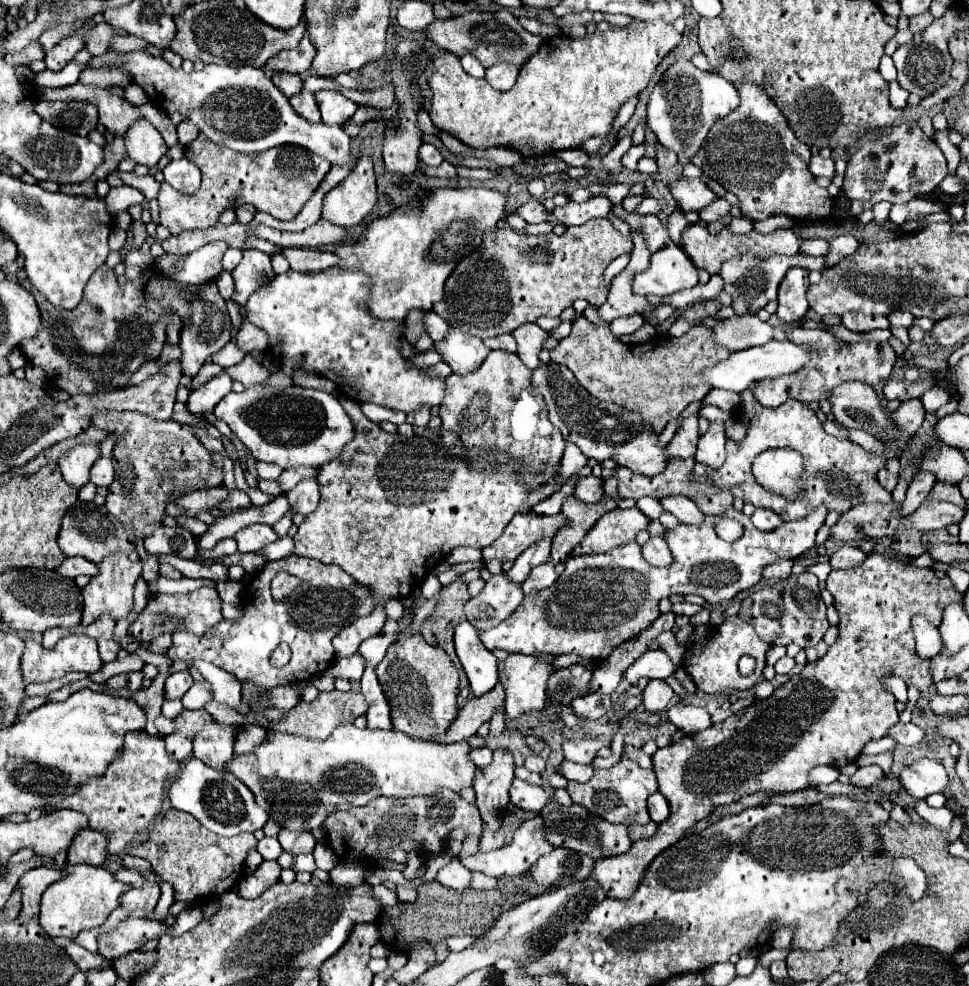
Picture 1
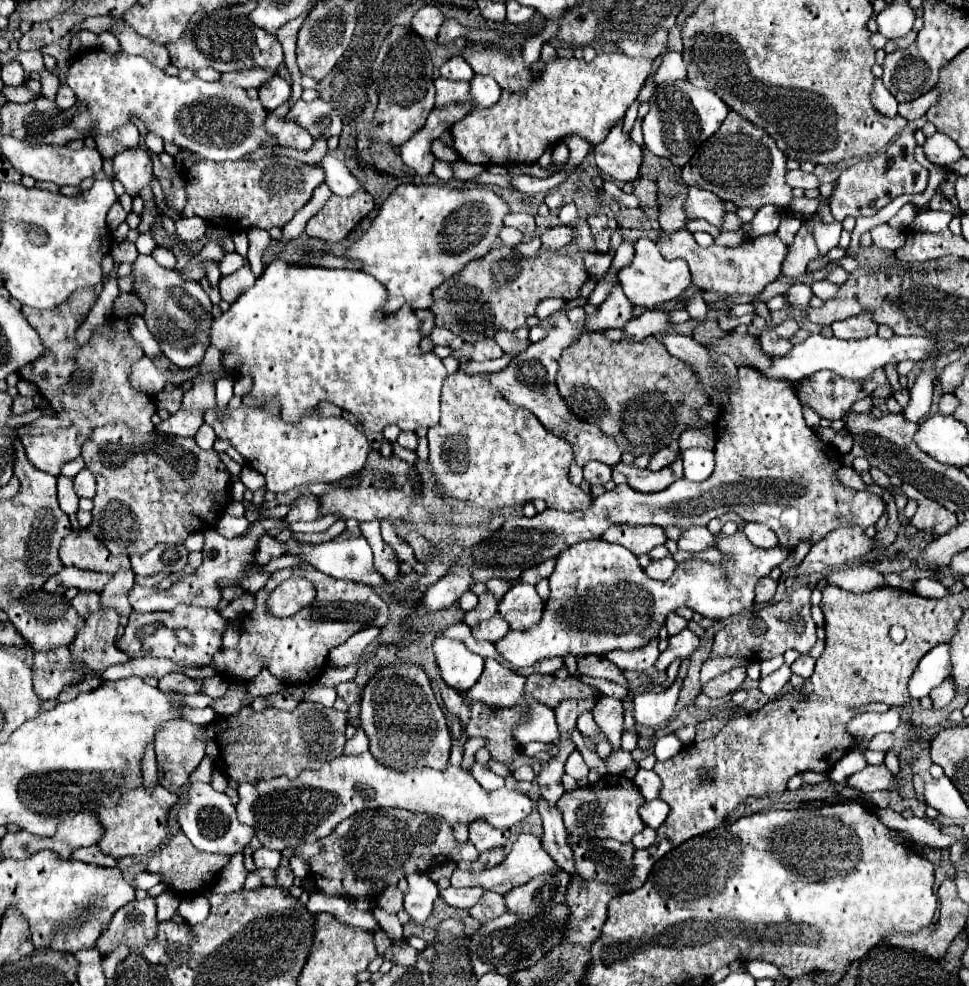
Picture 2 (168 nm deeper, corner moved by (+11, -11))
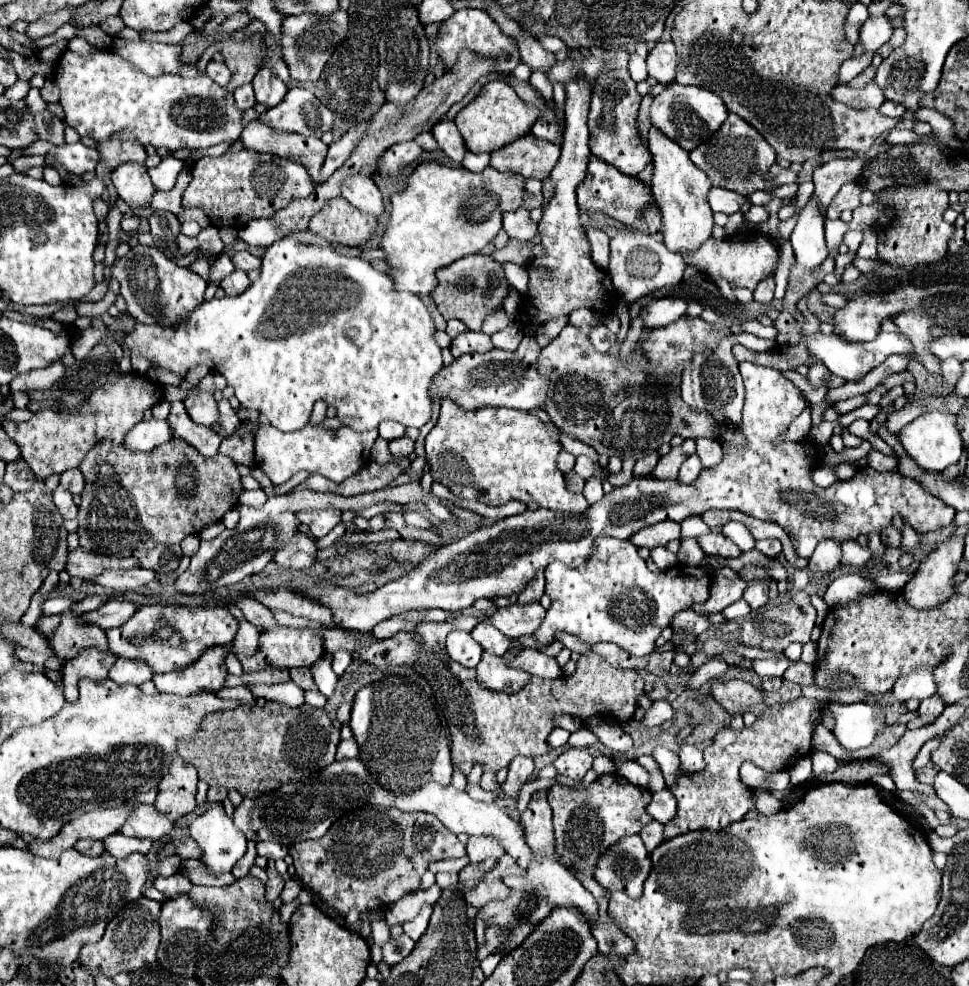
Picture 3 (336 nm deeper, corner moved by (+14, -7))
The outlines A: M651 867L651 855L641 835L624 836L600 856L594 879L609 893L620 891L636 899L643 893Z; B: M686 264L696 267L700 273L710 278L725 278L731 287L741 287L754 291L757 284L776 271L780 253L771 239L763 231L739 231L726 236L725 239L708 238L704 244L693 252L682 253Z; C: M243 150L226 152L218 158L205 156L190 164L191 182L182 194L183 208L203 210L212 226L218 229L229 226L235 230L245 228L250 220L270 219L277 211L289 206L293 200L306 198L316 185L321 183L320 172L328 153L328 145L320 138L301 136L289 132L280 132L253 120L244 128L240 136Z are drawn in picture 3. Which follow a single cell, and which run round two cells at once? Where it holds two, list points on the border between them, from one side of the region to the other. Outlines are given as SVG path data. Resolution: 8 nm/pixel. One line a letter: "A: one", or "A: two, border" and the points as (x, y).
A: one
B: one
C: two, border (244, 148), (297, 161), (315, 185)

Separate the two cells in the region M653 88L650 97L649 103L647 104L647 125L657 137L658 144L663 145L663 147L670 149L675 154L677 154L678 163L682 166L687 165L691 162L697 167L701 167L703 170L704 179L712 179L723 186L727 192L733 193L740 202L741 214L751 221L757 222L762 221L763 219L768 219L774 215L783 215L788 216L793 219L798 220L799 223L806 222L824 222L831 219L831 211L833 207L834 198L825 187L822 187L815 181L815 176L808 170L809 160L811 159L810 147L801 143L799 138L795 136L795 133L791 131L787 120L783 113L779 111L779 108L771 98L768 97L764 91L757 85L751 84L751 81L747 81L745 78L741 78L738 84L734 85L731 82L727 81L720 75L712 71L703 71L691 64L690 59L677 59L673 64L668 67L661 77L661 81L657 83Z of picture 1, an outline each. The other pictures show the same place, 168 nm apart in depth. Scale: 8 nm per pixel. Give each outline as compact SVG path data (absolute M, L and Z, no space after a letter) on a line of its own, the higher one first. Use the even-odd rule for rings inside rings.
M690 59L673 62L654 87L647 104L646 127L655 133L658 144L677 154L682 166L691 162L715 122L737 109L740 103L734 84L715 72L697 69Z
M741 78L735 86L740 95L737 109L715 122L703 140L701 148L692 157L691 163L701 167L704 179L716 181L727 192L737 196L741 214L751 221L762 221L780 214L796 219L799 223L829 221L834 198L825 187L815 181L815 176L808 170L812 156L810 147L799 141L791 131L783 113L760 87L751 84L751 81L745 78Z

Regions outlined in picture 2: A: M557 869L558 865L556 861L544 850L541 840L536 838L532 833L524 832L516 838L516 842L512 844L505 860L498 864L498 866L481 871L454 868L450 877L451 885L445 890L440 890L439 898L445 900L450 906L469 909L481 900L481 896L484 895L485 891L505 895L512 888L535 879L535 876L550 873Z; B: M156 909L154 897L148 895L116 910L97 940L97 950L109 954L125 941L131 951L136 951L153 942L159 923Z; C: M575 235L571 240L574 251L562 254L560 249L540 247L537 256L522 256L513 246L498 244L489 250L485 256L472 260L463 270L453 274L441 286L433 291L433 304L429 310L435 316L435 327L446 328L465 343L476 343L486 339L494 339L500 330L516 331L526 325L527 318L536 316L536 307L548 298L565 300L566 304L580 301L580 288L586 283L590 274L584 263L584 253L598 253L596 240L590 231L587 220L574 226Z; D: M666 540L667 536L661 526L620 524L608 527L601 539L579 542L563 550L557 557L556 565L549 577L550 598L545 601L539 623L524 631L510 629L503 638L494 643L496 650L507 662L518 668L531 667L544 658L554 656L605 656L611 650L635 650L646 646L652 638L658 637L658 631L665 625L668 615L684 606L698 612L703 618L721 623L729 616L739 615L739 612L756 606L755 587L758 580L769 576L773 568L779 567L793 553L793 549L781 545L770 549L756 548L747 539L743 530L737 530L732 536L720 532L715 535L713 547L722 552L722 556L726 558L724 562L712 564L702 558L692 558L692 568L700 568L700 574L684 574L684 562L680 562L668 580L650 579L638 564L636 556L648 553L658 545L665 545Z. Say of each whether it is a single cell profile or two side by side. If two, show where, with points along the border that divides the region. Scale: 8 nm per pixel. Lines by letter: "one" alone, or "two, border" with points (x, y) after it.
A: two, border (450, 885), (478, 886), (484, 891)
B: one
C: one
D: two, border (600, 539), (611, 543), (619, 543), (636, 555)

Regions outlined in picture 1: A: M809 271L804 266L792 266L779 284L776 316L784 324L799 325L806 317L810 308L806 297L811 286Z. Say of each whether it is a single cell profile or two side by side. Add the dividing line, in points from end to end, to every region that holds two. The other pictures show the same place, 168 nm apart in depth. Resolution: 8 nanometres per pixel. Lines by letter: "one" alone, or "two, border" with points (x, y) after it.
A: one

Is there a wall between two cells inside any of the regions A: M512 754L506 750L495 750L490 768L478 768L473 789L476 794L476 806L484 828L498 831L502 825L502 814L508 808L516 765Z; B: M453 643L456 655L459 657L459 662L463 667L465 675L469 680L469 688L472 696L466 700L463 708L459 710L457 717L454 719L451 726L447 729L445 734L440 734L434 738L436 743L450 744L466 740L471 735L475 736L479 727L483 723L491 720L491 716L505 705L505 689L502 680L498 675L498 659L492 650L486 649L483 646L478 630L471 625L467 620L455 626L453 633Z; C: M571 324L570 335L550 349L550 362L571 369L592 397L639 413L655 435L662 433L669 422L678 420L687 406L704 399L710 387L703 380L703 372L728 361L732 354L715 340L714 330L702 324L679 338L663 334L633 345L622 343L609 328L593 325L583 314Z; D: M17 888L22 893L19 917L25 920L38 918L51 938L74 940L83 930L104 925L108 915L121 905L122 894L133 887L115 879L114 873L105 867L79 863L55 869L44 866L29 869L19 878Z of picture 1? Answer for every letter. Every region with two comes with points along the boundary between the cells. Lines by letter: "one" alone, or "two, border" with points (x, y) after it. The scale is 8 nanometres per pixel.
A: one
B: two, border (499, 679), (490, 689), (480, 695), (472, 696)
C: one
D: two, border (62, 868), (62, 877), (55, 880), (42, 893), (39, 901), (38, 917)

